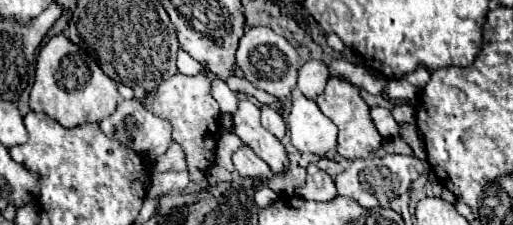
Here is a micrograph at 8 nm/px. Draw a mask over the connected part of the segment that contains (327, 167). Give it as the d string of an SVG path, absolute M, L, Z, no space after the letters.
M319 159L317 161L317 167L323 169L325 173L329 173L331 177L337 177L343 171L343 167L337 161L333 161L333 159Z

